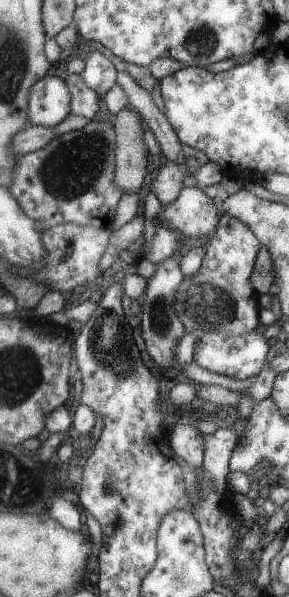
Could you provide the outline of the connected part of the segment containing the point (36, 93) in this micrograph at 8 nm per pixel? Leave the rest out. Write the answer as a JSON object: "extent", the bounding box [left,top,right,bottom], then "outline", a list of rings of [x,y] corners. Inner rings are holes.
{"extent":[28,76,70,127],"outline":[[[43,76],[31,87],[28,99],[31,125],[53,127],[70,113],[70,93],[56,76]]]}

